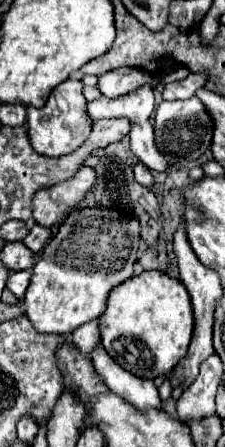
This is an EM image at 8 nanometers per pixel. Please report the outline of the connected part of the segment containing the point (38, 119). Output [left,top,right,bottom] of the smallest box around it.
[26,80,90,158]

